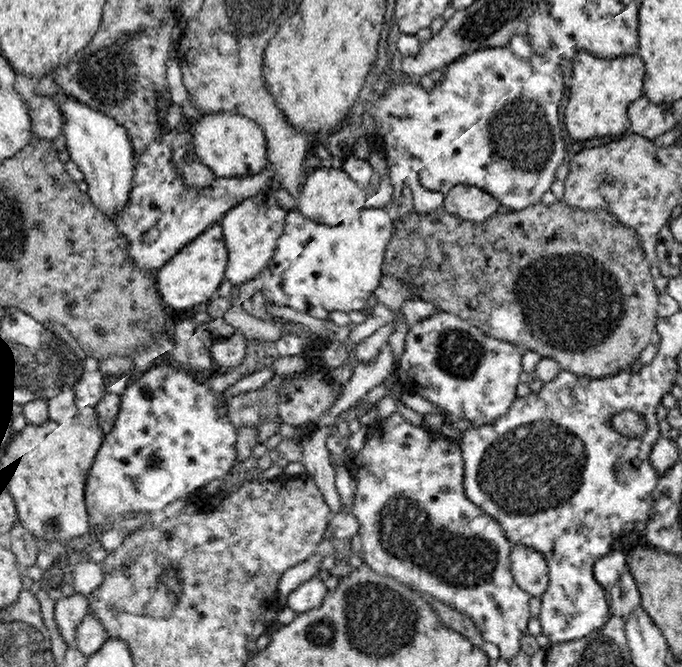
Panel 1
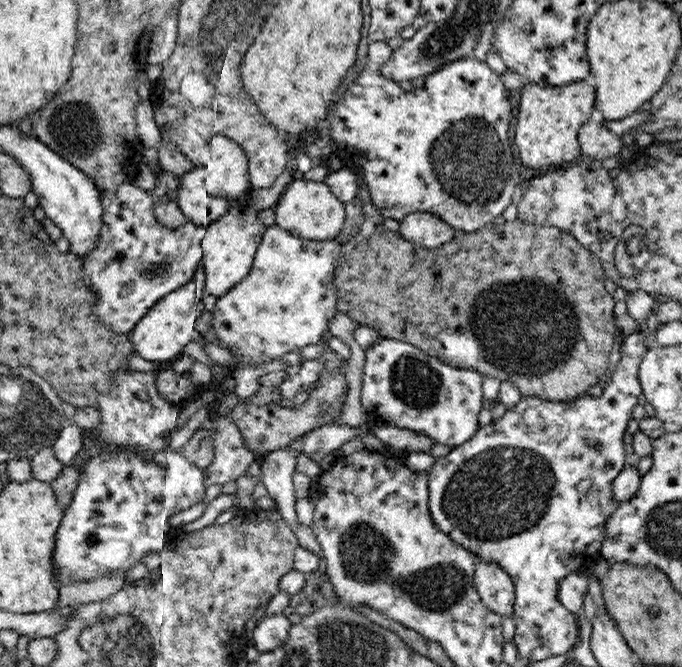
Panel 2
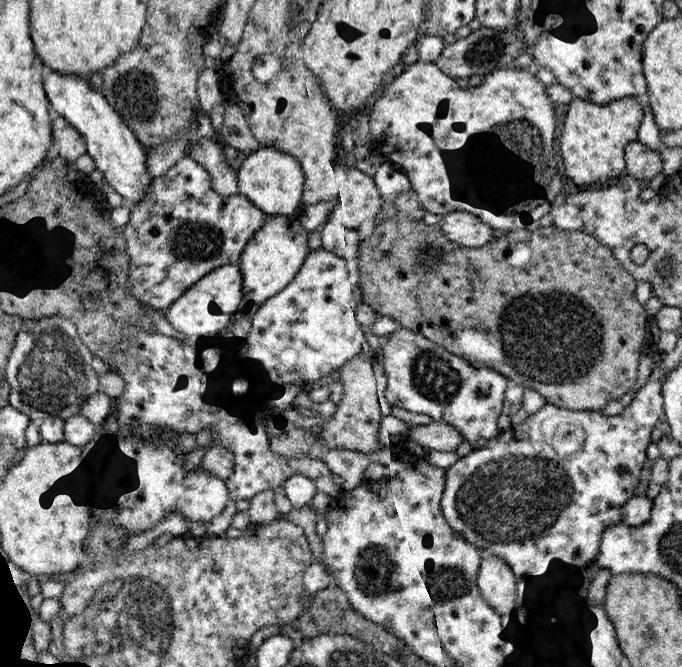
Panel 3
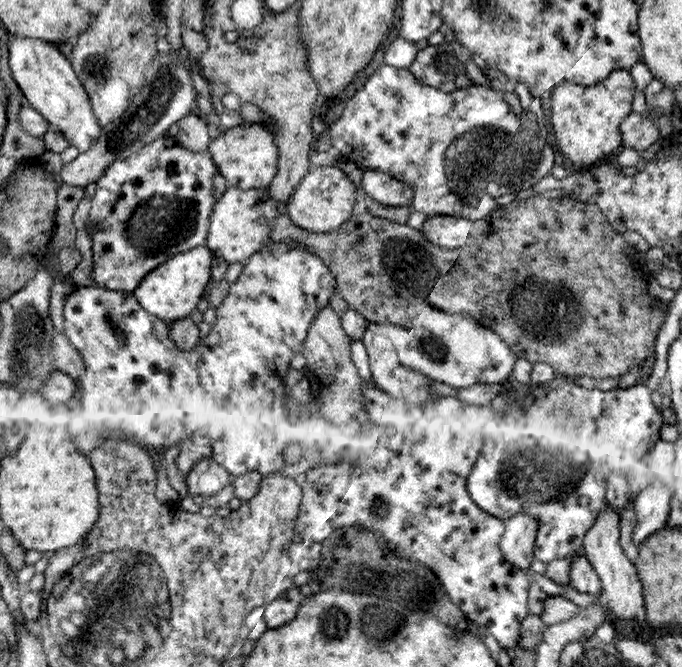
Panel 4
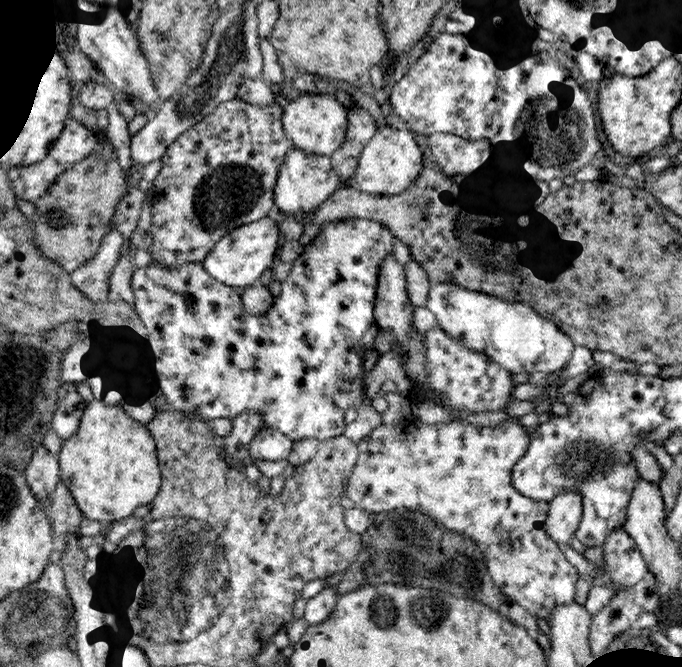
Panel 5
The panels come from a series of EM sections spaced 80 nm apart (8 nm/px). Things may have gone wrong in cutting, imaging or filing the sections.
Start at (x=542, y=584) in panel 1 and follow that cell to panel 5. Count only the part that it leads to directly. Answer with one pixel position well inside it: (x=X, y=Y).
(x=564, y=513)

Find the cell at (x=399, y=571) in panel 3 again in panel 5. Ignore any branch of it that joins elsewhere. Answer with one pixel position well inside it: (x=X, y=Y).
(x=460, y=475)

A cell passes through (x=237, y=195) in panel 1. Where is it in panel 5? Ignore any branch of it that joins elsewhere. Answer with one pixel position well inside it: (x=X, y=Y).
(x=222, y=174)

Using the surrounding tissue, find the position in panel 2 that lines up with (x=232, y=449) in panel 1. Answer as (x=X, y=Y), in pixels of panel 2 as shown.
(x=194, y=487)

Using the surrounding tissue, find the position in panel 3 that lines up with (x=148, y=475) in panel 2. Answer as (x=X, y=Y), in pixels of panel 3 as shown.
(x=177, y=449)

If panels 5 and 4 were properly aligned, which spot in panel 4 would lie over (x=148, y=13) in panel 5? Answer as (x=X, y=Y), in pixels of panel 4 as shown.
(x=84, y=42)

